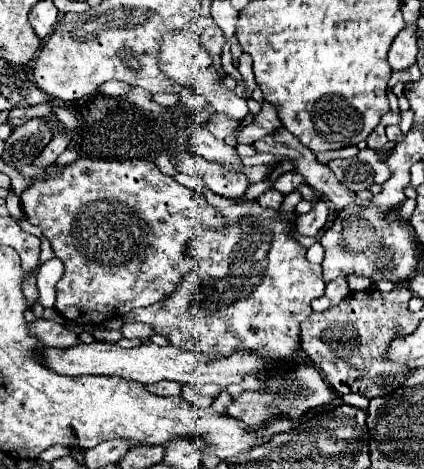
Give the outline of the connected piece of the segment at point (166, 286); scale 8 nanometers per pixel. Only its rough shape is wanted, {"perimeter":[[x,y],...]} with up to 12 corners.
{"perimeter":[[144,159],[20,169],[64,275],[100,325],[166,299],[222,215]]}

